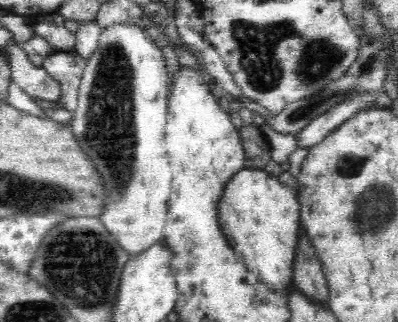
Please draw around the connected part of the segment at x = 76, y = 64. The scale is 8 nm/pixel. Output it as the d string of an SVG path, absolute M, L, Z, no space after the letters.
M56 51L44 58L42 68L60 84L61 106L69 112L77 108L78 92L86 62L73 51Z

